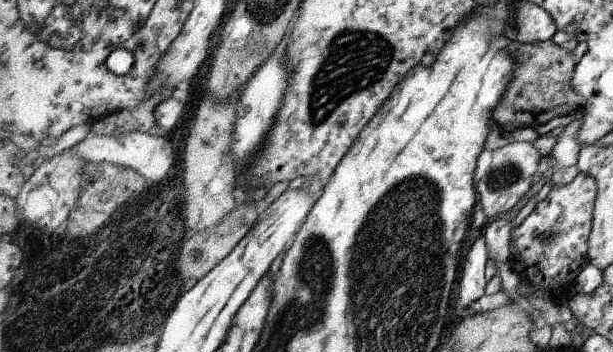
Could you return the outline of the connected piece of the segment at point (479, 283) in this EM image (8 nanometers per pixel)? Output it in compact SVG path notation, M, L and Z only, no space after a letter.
M482 235L473 243L463 263L463 277L459 279L458 308L467 310L475 301L485 296L488 259L487 245Z

